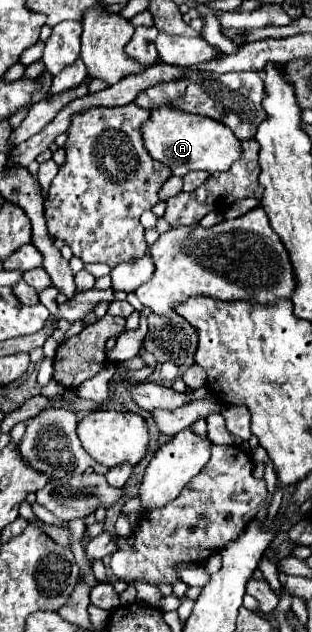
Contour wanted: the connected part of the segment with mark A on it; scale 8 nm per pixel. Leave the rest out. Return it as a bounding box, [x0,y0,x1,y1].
[140,105,240,177]

